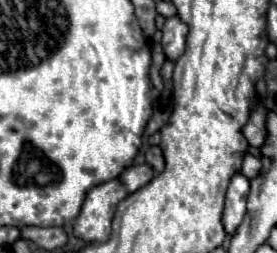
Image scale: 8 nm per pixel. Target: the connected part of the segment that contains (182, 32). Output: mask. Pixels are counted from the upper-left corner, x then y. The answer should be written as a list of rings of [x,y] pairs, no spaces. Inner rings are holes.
[[[171,16],[165,20],[163,26],[163,50],[169,60],[177,60],[183,50],[185,50],[185,40],[187,40],[187,24],[179,20],[179,16]]]

